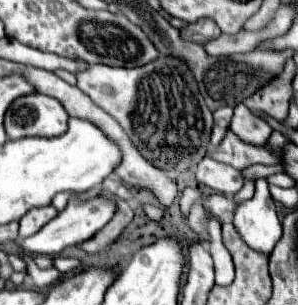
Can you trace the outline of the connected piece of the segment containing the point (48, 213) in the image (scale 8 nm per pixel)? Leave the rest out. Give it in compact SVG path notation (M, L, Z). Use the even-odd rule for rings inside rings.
M43 206L43 208L33 208L29 210L23 218L21 218L21 228L19 228L19 238L27 238L35 232L39 232L39 228L43 228L43 224L47 224L49 220L53 220L57 216L57 210L53 206Z

